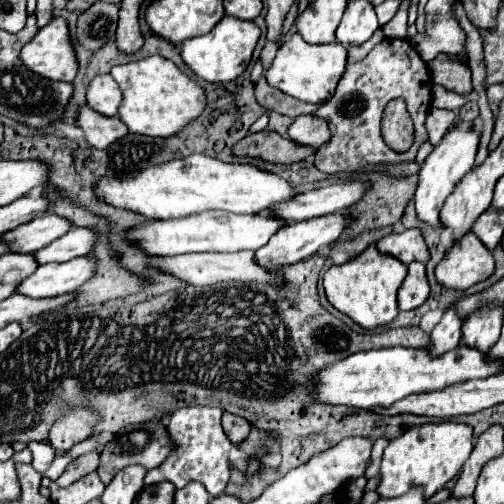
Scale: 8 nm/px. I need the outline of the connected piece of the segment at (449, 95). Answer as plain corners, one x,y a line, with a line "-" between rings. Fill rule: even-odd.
440,85
432,86
431,95
431,107
455,110
455,112
469,100
469,96
459,96
451,91
442,91

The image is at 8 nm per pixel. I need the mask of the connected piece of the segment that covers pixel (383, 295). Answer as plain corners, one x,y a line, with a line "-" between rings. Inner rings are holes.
375,244
347,260
341,266
331,266
323,276
323,286
327,300
343,314
347,314
355,324
363,328
375,328
389,324
397,314
397,290
407,276
407,266
393,256
381,254

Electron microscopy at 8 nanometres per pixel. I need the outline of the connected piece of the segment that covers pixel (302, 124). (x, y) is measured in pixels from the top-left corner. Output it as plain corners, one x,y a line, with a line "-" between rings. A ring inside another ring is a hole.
301,114
301,116
293,118
293,122
287,130
287,136
291,140
295,140
297,144
319,148
329,140
329,128
327,128
327,122
319,116

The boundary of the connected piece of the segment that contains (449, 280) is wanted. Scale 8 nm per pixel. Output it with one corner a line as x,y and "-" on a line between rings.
473,234
461,236
445,252
443,260
435,268
435,278
441,286
453,290
467,290
469,286
483,282
495,270
495,260
483,242

